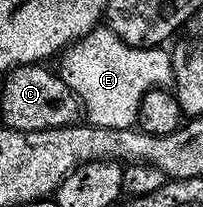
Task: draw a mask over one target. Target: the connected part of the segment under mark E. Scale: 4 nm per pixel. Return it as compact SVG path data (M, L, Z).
M107 23L83 36L78 46L86 52L78 52L74 63L60 74L74 97L79 120L92 120L105 130L133 130L141 120L146 94L169 88L175 82L173 57L167 48L132 48Z

